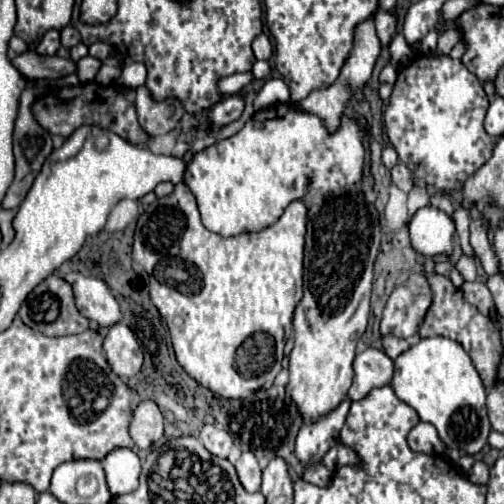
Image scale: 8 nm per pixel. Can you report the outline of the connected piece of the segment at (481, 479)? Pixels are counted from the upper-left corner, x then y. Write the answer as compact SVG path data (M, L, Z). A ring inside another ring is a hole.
M475 462L475 466L467 472L467 478L475 484L487 484L489 480L489 468L485 462Z

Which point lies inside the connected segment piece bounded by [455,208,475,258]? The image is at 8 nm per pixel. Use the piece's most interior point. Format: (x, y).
(461, 217)

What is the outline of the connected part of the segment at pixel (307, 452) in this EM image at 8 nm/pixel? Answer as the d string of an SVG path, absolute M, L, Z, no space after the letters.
M343 400L339 408L335 408L327 416L319 418L317 422L303 424L295 442L295 456L301 460L303 466L319 464L321 458L327 454L327 450L337 444L337 434L345 424L349 406L351 402Z

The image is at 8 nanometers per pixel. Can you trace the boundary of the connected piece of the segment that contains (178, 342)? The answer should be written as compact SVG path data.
M183 182L175 184L173 194L169 194L165 198L157 198L139 216L137 228L135 228L135 242L133 242L133 262L137 262L149 274L149 296L151 296L151 302L157 306L161 318L169 326L169 334L171 334L171 342L173 342L173 350L175 350L177 362L183 366L183 370L191 378L195 378L199 384L203 384L205 388L209 388L213 394L223 396L223 398L247 398L247 396L255 394L261 388L271 388L275 376L281 372L283 346L285 346L285 340L287 340L287 336L291 332L293 312L295 312L295 306L303 298L303 246L305 246L305 226L307 226L307 206L305 206L303 200L293 200L283 210L283 214L279 216L279 220L273 226L267 226L261 232L245 232L245 234L237 234L233 238L223 238L223 236L219 236L215 232L209 232L201 224L195 196L191 194L191 190Z

